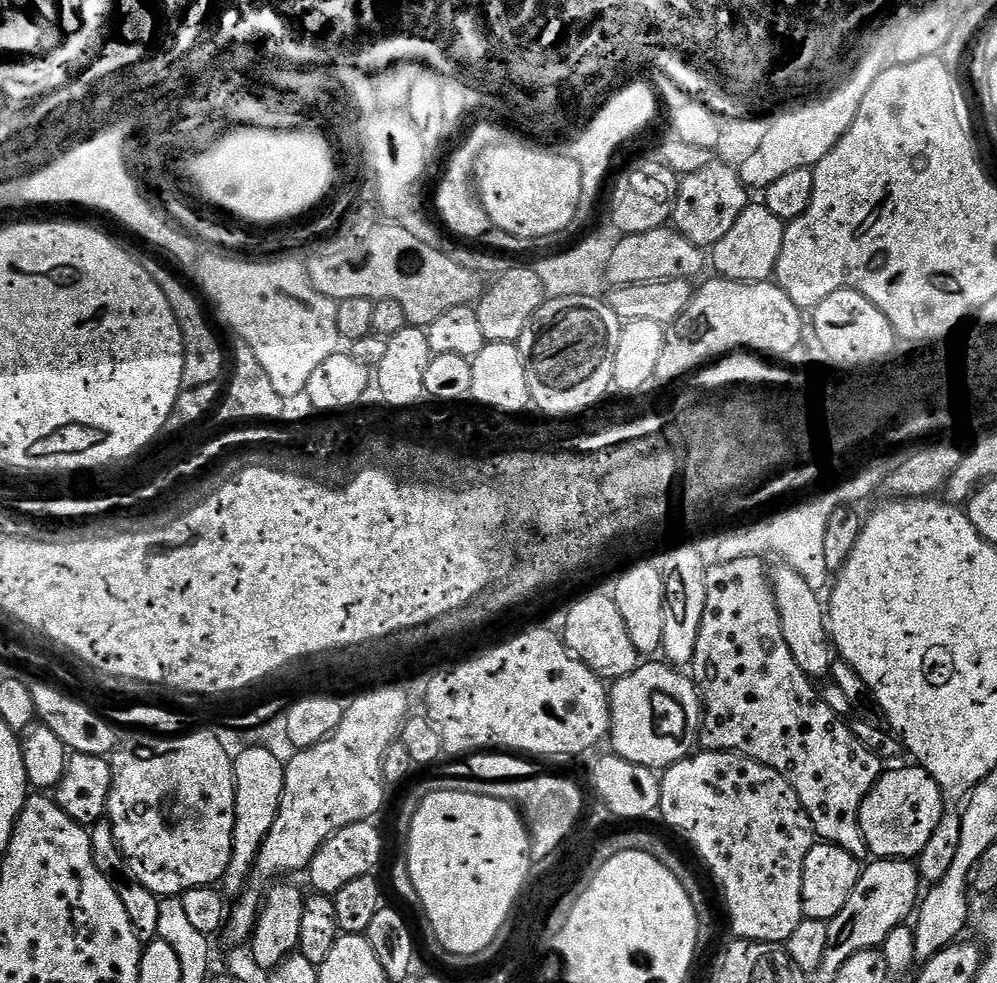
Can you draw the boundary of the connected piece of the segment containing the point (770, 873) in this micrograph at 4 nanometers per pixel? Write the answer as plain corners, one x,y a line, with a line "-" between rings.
697,751
685,760
680,760
663,769
660,776
658,816
661,816
674,831
681,832
696,847
697,854
704,859
705,866
712,871
713,878
720,883
720,888
724,891
724,904
728,907
729,918
732,919
733,937
741,940
756,940
760,944
783,945
788,941
790,934
794,934
798,922
802,922
806,918
802,906
802,870
806,866
806,854
810,854
810,850
813,844
817,843
818,837
812,828
812,823
802,806
802,802
798,798
798,794
794,794
794,786
790,786
790,782
786,782
786,778
782,778
782,774
778,774
778,770
774,770
754,758
744,756
741,752

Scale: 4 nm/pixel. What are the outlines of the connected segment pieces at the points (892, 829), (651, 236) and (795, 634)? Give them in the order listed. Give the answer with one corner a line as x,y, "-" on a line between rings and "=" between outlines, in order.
911,766
912,768
892,768
881,771
875,786
866,794
860,807
860,825
862,838
866,838
866,846
873,857
882,860
907,860
919,857
920,852
930,842
934,830
938,830
938,822
944,816
946,801
944,793
940,791
938,782
925,768
=
671,227
655,228
642,234
617,239
614,254
610,254
608,284
641,284
655,280
692,280
706,268
705,249
694,246
681,232
=
780,566
777,572
775,569
771,577
774,598
782,622
782,634
786,638
786,646
790,646
790,654
794,654
794,662
798,662
798,666
813,681
820,682
831,677
834,645
826,619
826,604
821,593
810,590
806,578
802,578
802,574
787,566

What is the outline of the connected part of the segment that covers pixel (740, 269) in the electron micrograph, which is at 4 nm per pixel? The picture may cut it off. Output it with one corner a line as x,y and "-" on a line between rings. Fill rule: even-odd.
752,202
746,210
742,210
742,214
738,218
738,222
734,222
734,226
726,234
726,238
722,238
722,242
718,242
710,250
710,264
717,268
719,275
726,280
741,280
747,284
758,284
768,282
773,279
776,263
782,254
782,242
784,241
785,221
779,220
777,216
766,207
763,202

